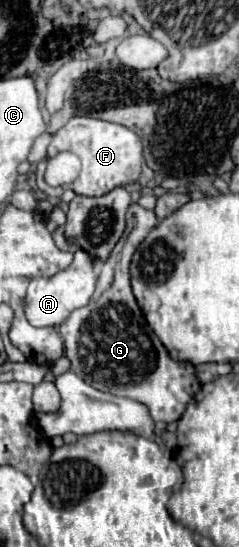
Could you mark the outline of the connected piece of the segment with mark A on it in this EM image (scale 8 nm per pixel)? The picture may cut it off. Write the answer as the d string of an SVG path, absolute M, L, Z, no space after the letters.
M77 250L71 266L51 278L33 278L27 290L25 314L29 324L33 326L59 326L73 310L87 306L95 290L95 274L93 274L93 258L87 252Z

